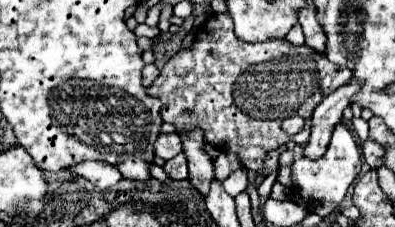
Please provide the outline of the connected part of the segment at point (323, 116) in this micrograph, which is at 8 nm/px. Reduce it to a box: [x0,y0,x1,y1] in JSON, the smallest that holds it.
[304,80,360,158]

